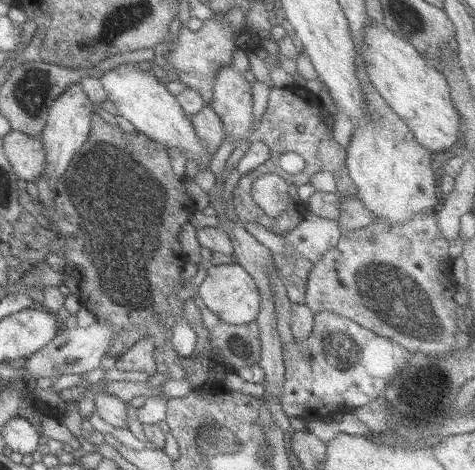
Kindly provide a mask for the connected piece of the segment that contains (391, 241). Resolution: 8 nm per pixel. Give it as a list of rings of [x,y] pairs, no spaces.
[[[437,209],[414,215],[404,225],[388,225],[377,218],[374,223],[354,231],[342,233],[336,246],[320,257],[312,266],[305,286],[304,305],[313,313],[331,312],[352,319],[360,327],[383,338],[392,339],[408,352],[445,355],[456,348],[456,309],[454,293],[459,288],[453,276],[453,259],[448,241],[442,238],[436,221]]]

